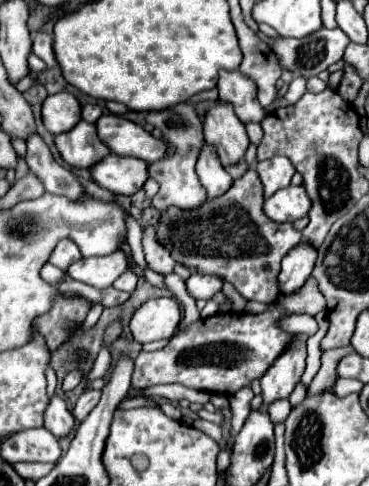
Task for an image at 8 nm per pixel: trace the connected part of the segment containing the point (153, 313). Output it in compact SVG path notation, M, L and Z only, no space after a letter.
M173 297L149 299L131 317L131 333L135 341L149 343L171 339L181 323L181 305Z

